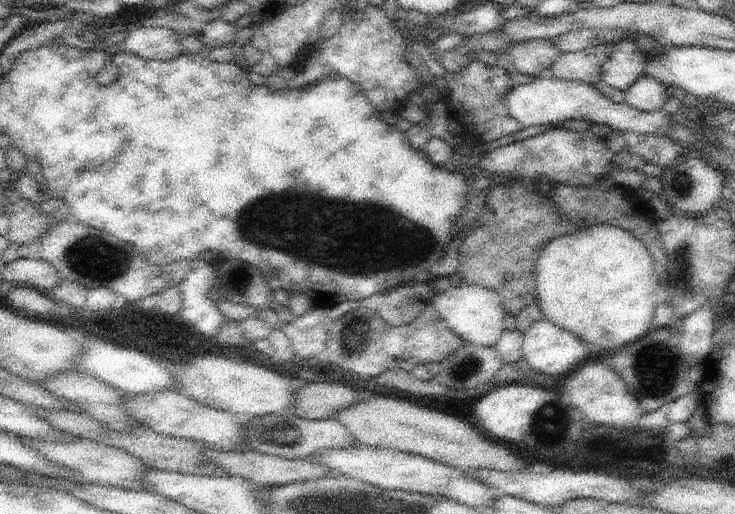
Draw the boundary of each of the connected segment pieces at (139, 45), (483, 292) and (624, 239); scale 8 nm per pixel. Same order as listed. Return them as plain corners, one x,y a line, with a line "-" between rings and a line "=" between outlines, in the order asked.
135,26
125,40
119,42
121,50
127,54
141,56
145,60
175,60
181,50
181,38
173,30
165,28
143,28
=
457,284
455,288
451,286
445,292
437,294
433,306
435,306
435,312
439,312
439,316
443,318
443,322
447,322
451,332
455,332
461,338
461,342
465,342
465,344
491,348
491,346
495,346
495,342
501,338
501,334
505,330
503,318
505,318
507,310
503,308
503,302
495,290
=
603,224
575,230
569,236
551,240
541,250
539,262
535,266
535,280
537,280
537,304
543,312
543,320
567,332
573,332
573,336
583,340
585,346
593,344
601,350
617,350
653,330
655,306
657,306
655,292
659,288
655,262
645,244
637,240
629,230

